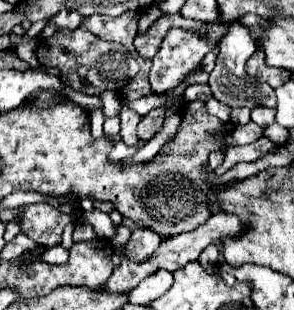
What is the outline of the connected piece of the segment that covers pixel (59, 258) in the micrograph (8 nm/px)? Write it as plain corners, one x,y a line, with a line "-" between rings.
57,245
52,248
48,248
40,259
50,264
63,264
68,260
69,250
63,248
61,245

